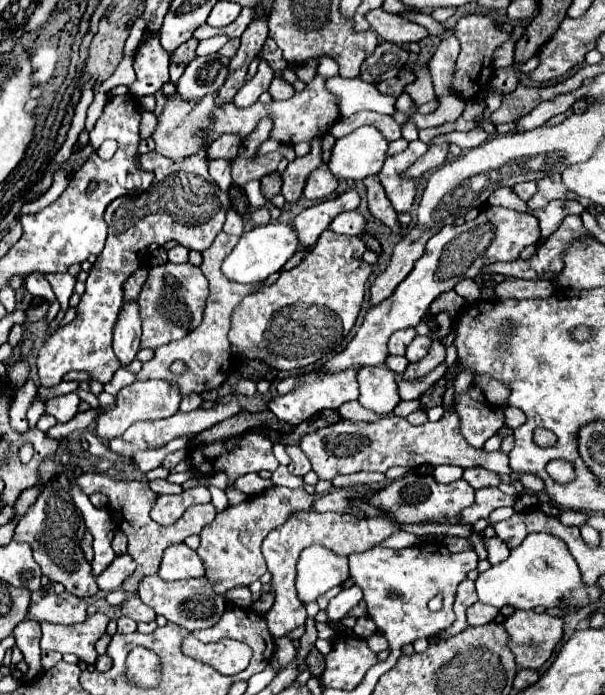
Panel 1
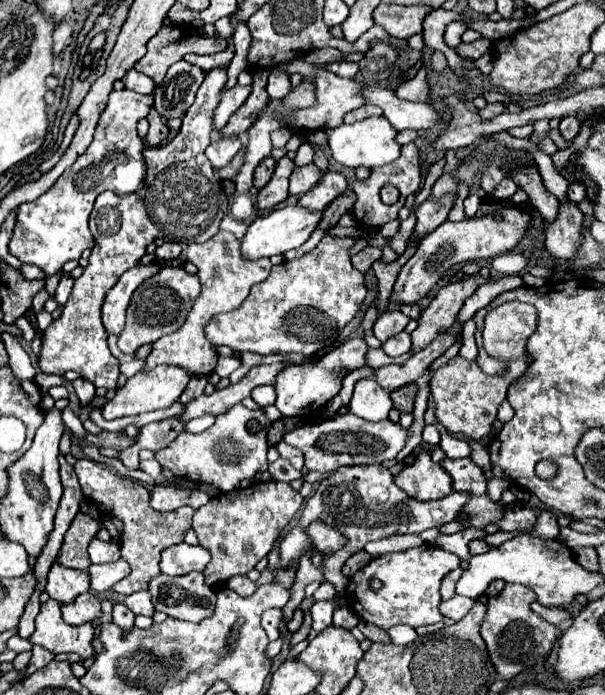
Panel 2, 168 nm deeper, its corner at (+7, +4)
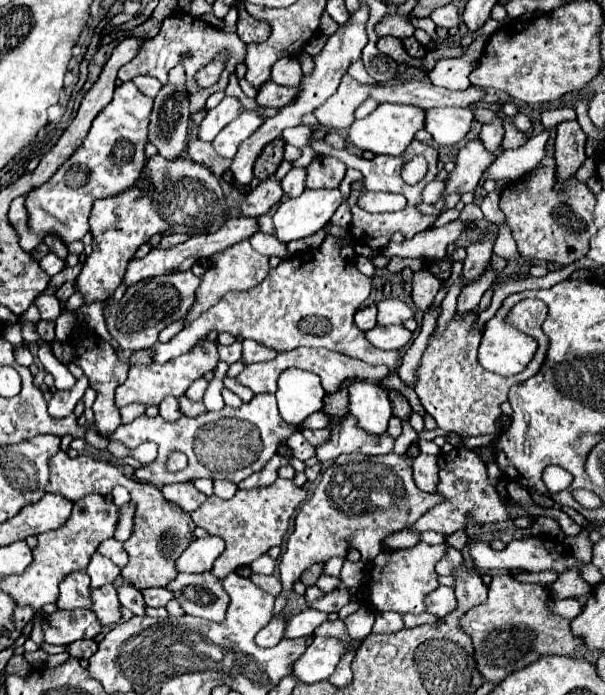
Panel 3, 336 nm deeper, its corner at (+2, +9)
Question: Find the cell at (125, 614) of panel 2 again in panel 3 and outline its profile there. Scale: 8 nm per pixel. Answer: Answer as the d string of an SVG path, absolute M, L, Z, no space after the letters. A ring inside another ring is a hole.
M121 586L117 590L117 594L125 608L129 608L137 616L145 616L145 602L143 602L143 596L139 590L135 590L133 586Z

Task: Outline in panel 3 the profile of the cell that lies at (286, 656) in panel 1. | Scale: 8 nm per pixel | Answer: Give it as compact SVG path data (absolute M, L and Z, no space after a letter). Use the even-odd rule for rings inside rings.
M395 452L385 456L339 456L321 474L315 490L295 518L295 530L289 536L287 550L279 562L279 580L283 590L275 598L273 614L285 610L293 584L309 566L327 562L335 556L345 560L351 548L361 552L363 562L369 562L381 552L381 540L387 534L409 528L409 524L415 524L437 504L441 504L441 496L421 492L411 478L411 466Z

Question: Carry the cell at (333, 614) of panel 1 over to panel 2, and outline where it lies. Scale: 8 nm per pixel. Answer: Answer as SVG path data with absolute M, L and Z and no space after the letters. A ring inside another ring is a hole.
M340 595L342 599L340 601L316 601L312 607L310 607L310 615L312 615L312 629L314 631L324 631L328 625L332 625L332 613L336 607L344 607L346 601L344 601L344 595Z

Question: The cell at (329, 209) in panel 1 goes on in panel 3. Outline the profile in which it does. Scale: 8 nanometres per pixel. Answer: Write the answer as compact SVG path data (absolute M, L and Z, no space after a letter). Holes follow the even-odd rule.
M317 156L307 166L307 188L321 190L321 188L337 188L345 176L347 166L331 156Z

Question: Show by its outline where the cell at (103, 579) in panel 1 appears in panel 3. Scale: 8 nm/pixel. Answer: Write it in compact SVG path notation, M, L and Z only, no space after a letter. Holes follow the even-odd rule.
M99 552L93 554L93 558L87 566L87 574L91 576L91 588L99 588L99 586L115 582L119 572L121 572L121 568L117 568L117 564L113 564L113 560L101 556Z

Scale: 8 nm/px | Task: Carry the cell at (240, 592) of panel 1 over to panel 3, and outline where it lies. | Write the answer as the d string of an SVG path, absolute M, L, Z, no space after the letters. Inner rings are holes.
M251 574L251 582L263 590L267 590L269 594L277 596L281 592L281 582L277 576L263 576L263 574Z

